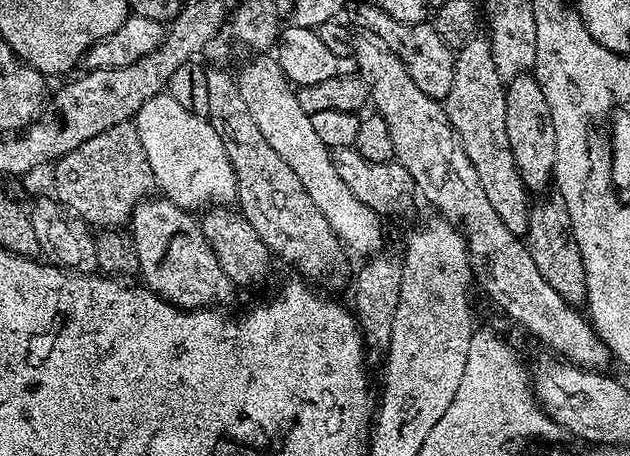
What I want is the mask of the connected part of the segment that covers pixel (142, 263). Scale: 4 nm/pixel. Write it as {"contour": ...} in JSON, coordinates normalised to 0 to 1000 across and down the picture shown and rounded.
{"contour":[[[244,432],[216,447],[203,489],[221,566],[221,603],[227,610],[227,625],[278,675],[310,680],[356,671],[349,667],[367,654],[371,627],[346,581],[338,544],[321,513],[316,485],[267,432]]]}

